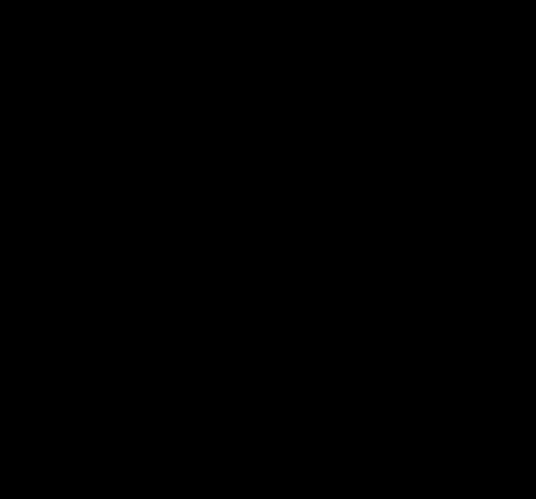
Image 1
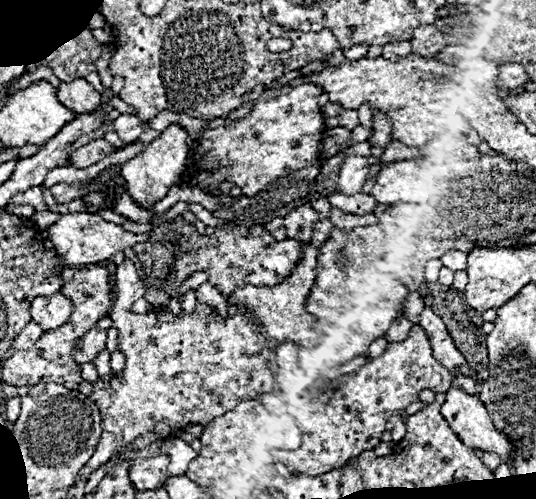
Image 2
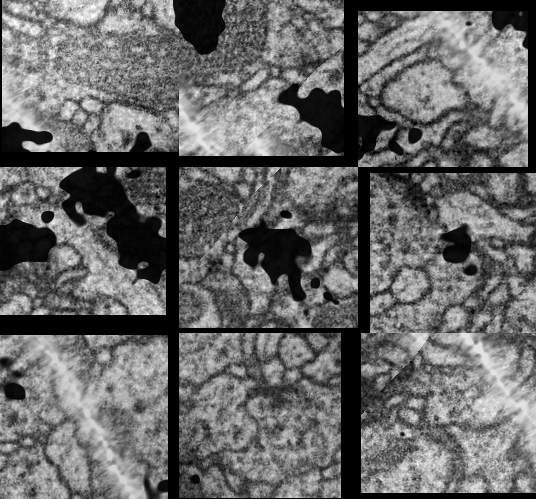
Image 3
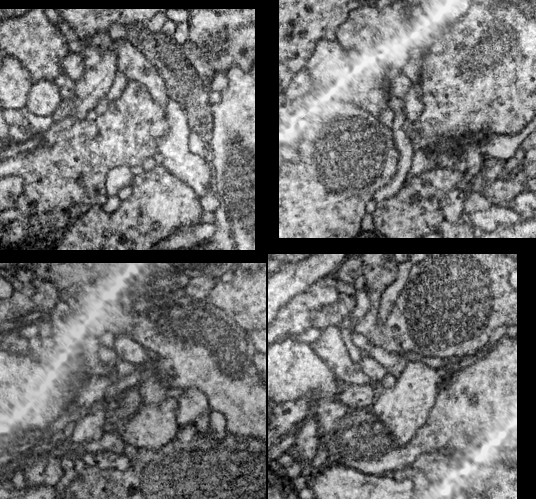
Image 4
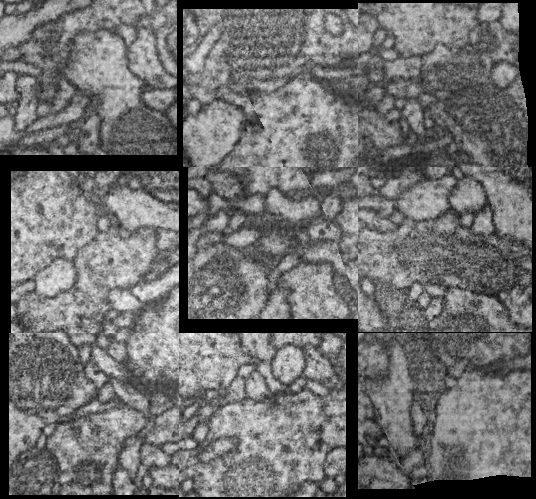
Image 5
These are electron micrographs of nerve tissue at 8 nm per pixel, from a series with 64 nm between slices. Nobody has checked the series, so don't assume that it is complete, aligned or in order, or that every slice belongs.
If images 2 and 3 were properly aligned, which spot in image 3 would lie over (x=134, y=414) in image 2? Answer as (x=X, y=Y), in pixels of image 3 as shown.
(x=306, y=192)

